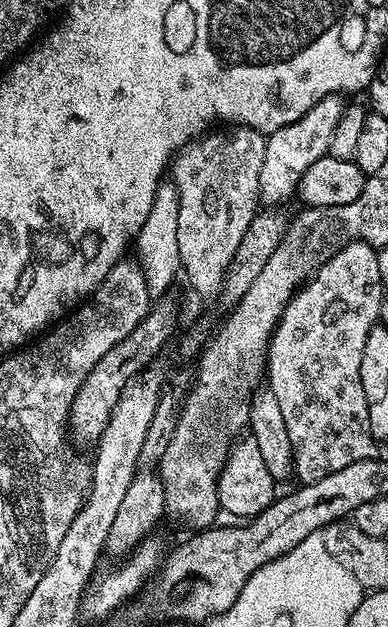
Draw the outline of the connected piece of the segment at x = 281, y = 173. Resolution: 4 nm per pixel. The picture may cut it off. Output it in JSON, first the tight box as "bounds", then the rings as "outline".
{"bounds":[258,95,346,206],"outline":[[[339,95],[327,96],[318,101],[298,122],[290,122],[274,130],[266,139],[266,155],[262,158],[262,174],[258,177],[260,203],[264,206],[284,206],[288,199],[297,195],[302,174],[318,158],[328,155],[330,138],[334,138],[334,126],[342,118],[346,104]]]}

